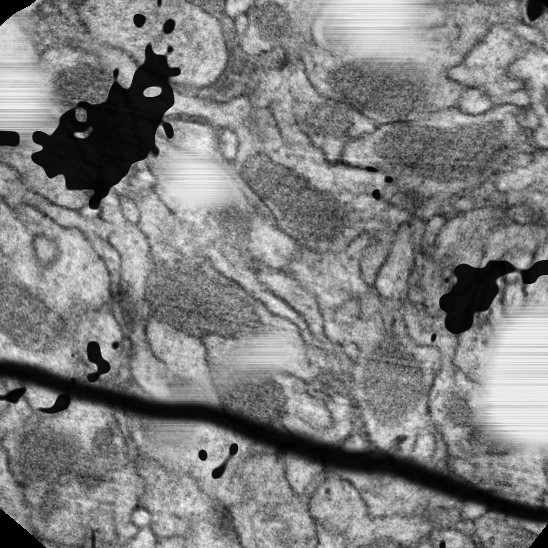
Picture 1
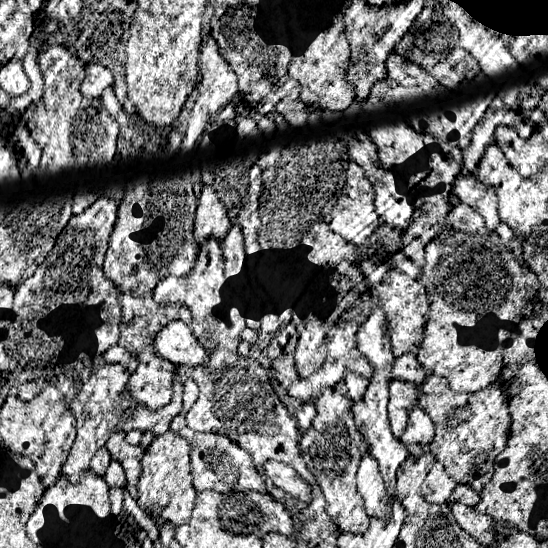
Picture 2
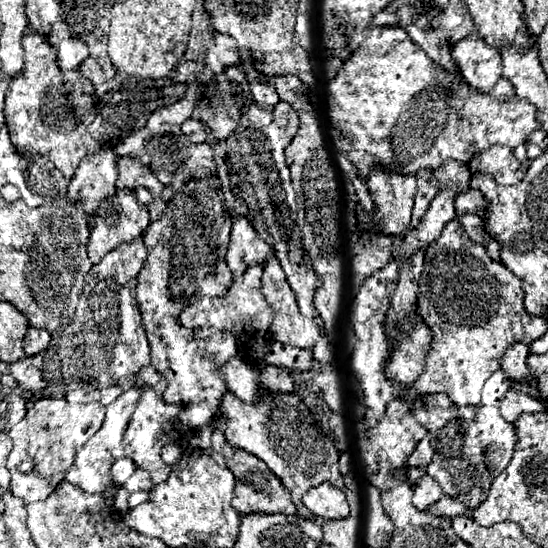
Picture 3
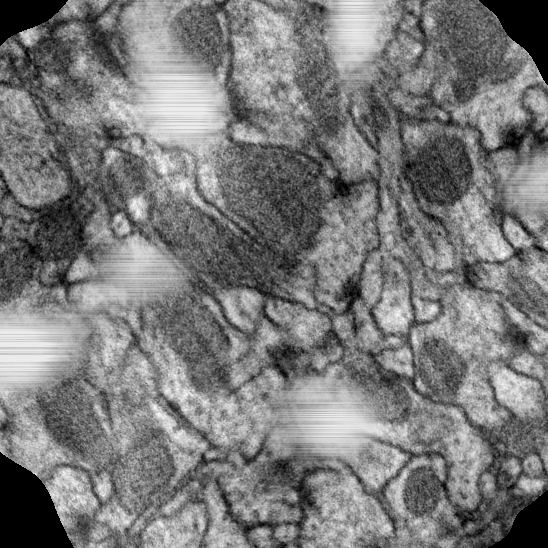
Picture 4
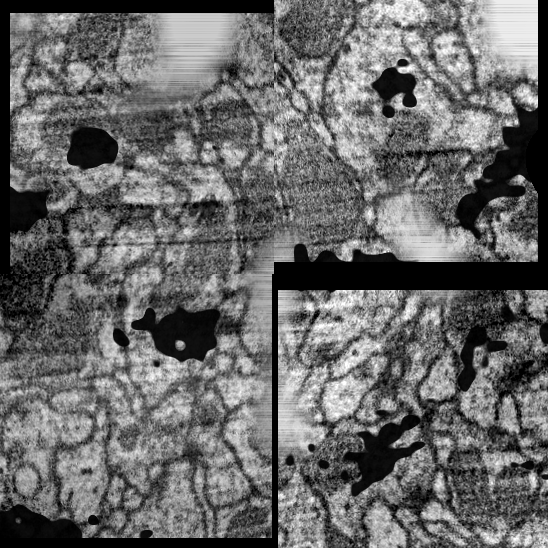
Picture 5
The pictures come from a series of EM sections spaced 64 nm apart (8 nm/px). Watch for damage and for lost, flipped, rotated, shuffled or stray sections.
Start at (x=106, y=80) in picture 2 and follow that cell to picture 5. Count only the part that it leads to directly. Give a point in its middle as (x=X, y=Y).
(x=78, y=73)

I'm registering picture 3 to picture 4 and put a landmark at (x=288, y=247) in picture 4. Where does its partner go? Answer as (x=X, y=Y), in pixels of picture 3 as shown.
(x=318, y=238)

